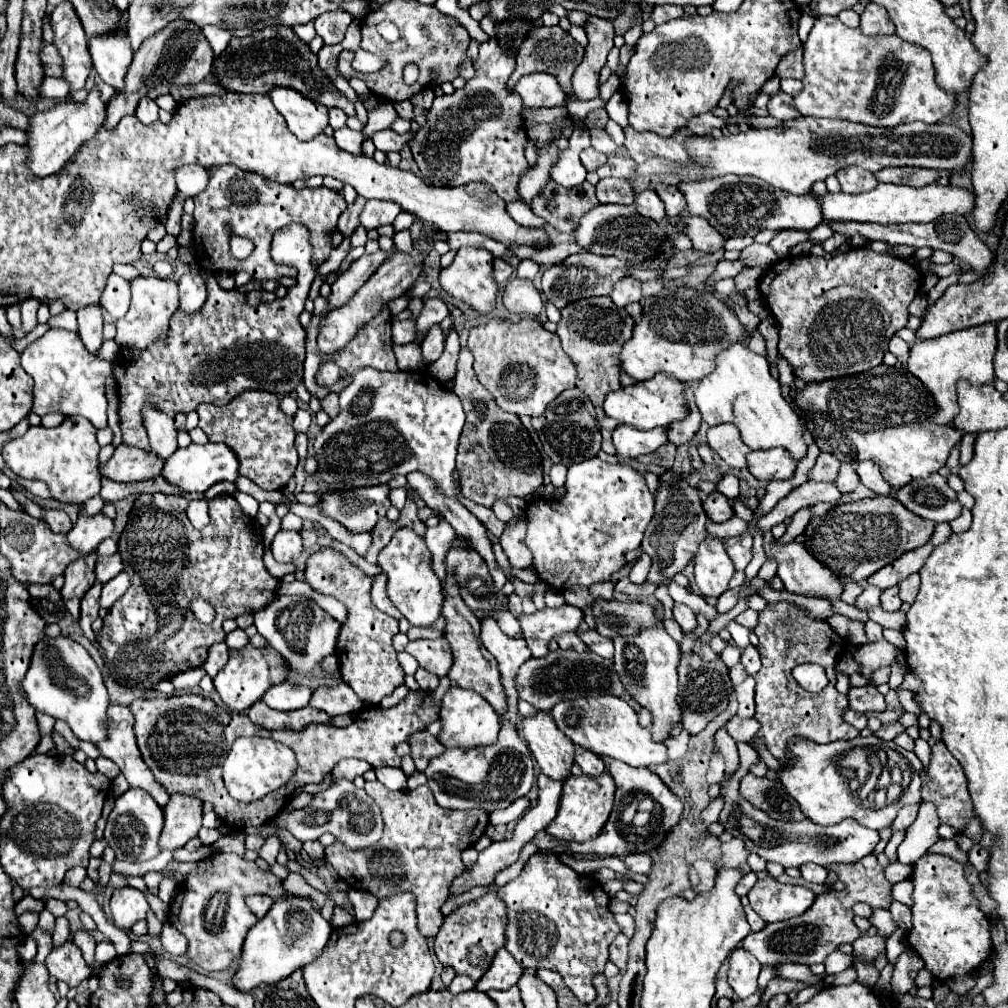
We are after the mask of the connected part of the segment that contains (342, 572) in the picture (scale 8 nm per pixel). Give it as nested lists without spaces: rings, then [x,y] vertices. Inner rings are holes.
[[[323,547],[307,559],[305,581],[319,593],[335,597],[347,607],[347,621],[341,625],[339,641],[337,641],[337,657],[341,661],[341,677],[343,681],[367,703],[379,705],[383,697],[391,695],[395,687],[403,685],[405,673],[397,661],[397,651],[391,643],[393,635],[399,633],[397,619],[385,615],[371,603],[371,583],[373,579],[359,571],[355,565],[347,561],[341,553]]]

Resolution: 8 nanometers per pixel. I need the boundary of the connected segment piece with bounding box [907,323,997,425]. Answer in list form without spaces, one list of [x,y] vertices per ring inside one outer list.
[[[985,323],[981,327],[977,325],[963,331],[953,331],[935,339],[917,339],[915,345],[911,347],[911,357],[909,357],[907,367],[933,393],[939,405],[939,413],[933,417],[937,423],[951,425],[953,417],[959,413],[957,381],[961,377],[969,379],[973,385],[985,385],[985,383],[995,381],[995,371],[993,371],[993,357],[995,357],[995,347],[997,347],[995,333],[997,333],[995,325]]]

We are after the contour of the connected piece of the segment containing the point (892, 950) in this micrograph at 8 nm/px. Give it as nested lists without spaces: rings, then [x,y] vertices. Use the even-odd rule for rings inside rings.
[[[897,931],[897,933],[893,933],[893,937],[887,939],[887,959],[889,959],[889,963],[895,963],[897,957],[907,949],[905,937],[907,937],[905,931]]]

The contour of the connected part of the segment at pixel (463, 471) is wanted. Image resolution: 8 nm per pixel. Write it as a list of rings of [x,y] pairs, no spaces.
[[[461,347],[459,353],[453,393],[461,399],[467,415],[457,453],[457,471],[461,477],[463,497],[479,505],[493,507],[497,499],[505,499],[509,495],[525,499],[535,493],[543,485],[541,455],[519,417],[505,413],[495,403],[491,393],[479,383],[473,371],[473,353],[469,353],[467,347]]]

